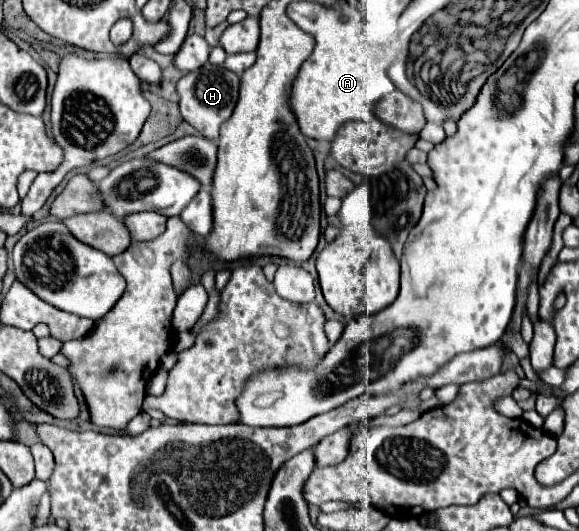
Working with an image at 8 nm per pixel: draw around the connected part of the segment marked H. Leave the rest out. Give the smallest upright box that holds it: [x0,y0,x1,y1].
[177,64,239,140]

